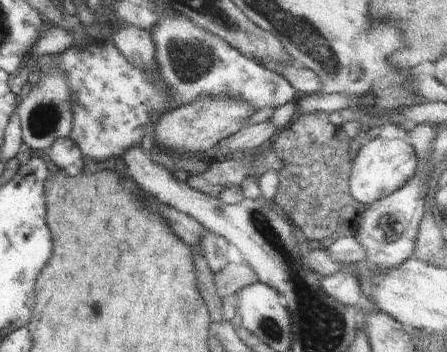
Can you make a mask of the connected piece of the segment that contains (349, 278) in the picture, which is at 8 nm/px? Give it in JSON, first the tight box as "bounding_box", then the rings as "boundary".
{"bounding_box":[321,269,363,308],"boundary":[[[350,269],[349,271],[339,271],[337,275],[329,275],[322,277],[321,287],[327,295],[331,295],[333,299],[337,299],[345,304],[345,307],[358,308],[363,300],[361,289],[359,289],[359,281],[357,281],[357,271]]]}

